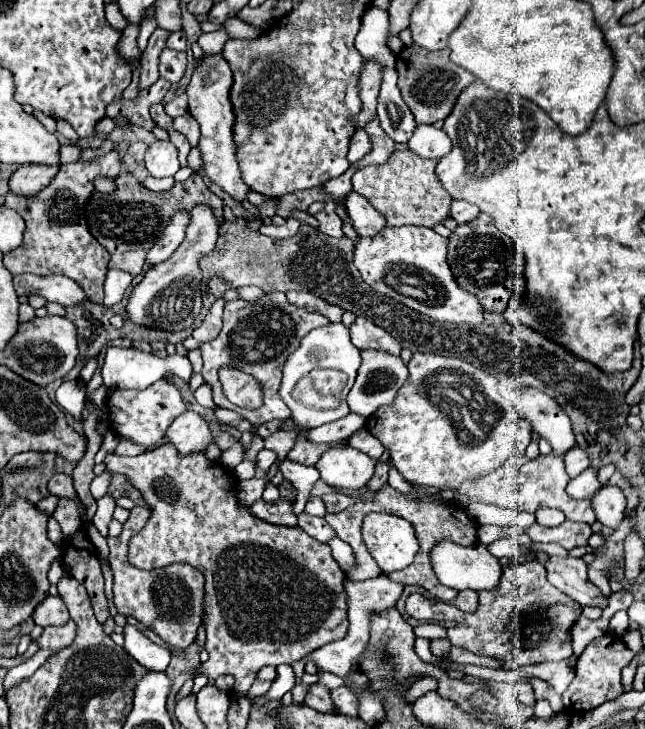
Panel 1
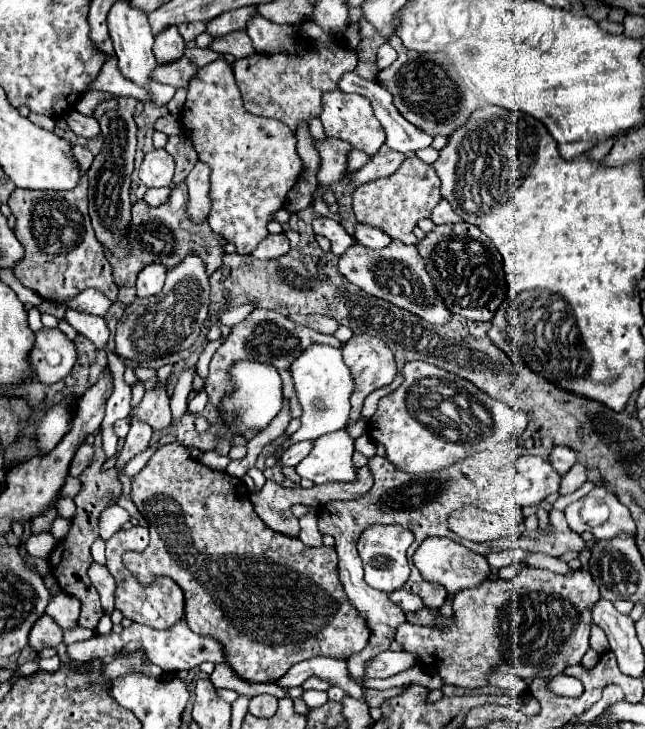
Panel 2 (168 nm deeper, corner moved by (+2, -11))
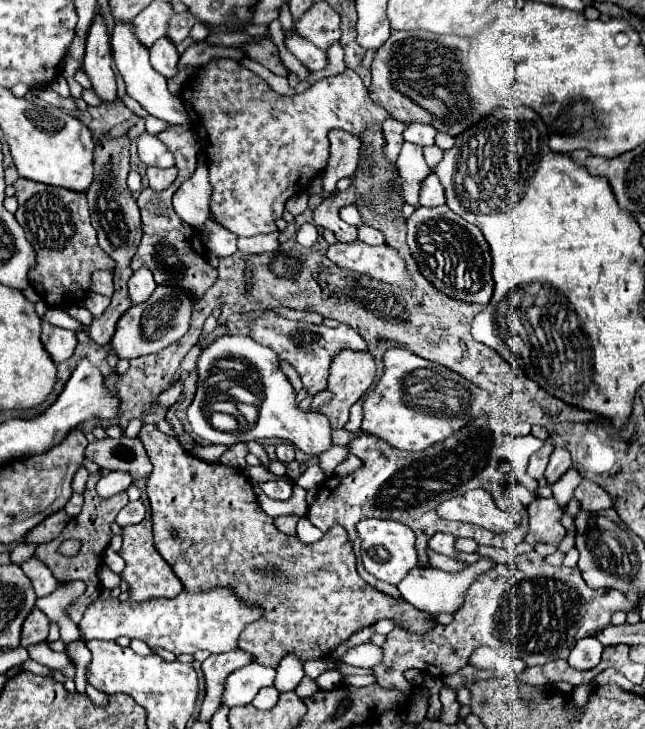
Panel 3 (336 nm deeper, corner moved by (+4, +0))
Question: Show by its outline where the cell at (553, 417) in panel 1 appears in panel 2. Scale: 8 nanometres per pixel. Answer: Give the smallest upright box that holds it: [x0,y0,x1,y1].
[554,445,576,475]

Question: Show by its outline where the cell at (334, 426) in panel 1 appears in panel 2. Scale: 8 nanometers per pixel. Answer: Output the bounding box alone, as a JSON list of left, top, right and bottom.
[280,441,312,467]

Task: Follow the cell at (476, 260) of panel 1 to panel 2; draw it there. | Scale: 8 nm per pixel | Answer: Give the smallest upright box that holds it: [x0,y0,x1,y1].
[416,223,504,321]

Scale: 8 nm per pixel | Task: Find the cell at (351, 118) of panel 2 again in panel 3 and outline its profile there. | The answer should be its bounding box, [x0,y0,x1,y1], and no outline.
[182,58,388,236]

